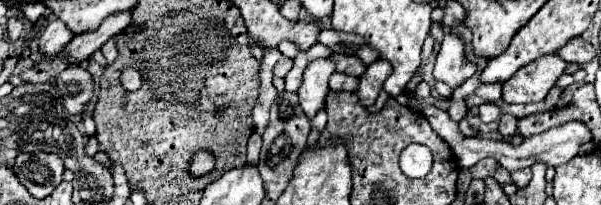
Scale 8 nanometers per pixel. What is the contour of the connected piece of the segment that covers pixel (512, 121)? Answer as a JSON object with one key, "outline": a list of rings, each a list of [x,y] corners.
{"outline":[[[506,114],[500,118],[500,126],[498,126],[498,132],[502,136],[514,136],[518,130],[518,118],[512,116],[512,114]]]}

